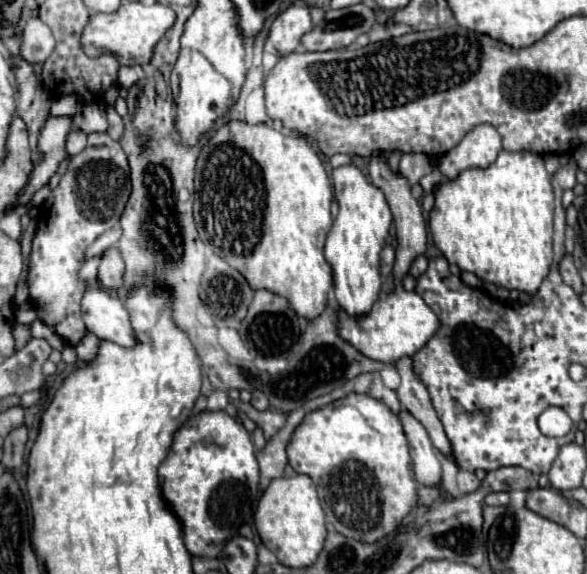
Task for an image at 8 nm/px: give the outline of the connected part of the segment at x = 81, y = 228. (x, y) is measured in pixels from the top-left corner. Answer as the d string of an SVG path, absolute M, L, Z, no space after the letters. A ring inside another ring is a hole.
M91 133L87 147L69 157L67 171L61 175L57 189L39 207L27 273L31 307L47 327L71 345L77 345L87 331L81 317L81 295L87 283L81 283L77 277L83 253L101 233L117 225L129 191L129 165L119 141L107 133Z

